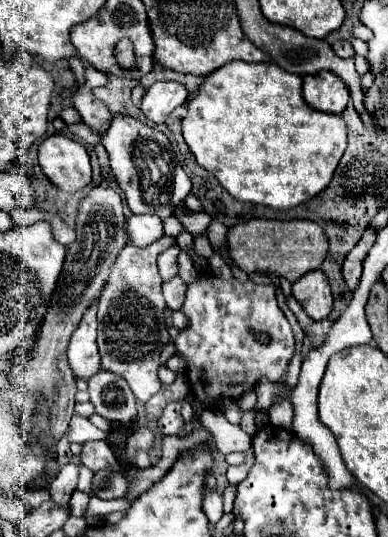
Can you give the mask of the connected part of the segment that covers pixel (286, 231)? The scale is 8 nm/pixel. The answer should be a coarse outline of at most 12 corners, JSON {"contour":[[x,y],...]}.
{"contour":[[254,218],[228,232],[244,272],[296,282],[328,236],[312,220]]}

